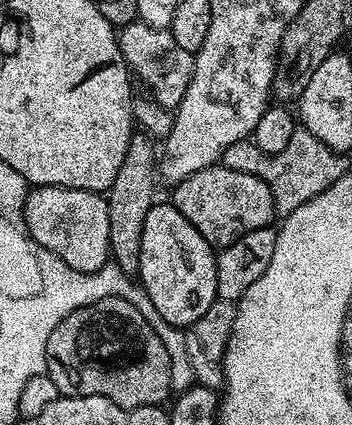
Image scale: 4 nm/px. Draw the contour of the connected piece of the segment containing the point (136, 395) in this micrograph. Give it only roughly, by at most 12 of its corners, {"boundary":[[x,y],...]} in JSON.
{"boundary":[[122,297],[47,339],[62,397],[124,409],[171,397],[171,359]]}

